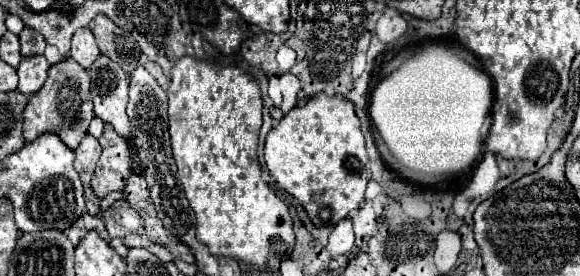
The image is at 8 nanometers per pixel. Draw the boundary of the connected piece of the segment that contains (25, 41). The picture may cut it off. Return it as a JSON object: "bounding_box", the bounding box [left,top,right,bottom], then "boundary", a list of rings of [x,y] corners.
{"bounding_box":[20,28,46,56],"boundary":[[[24,28],[20,32],[20,44],[22,44],[22,56],[36,56],[36,54],[44,54],[46,48],[46,40],[42,34],[34,32],[32,28]]]}

